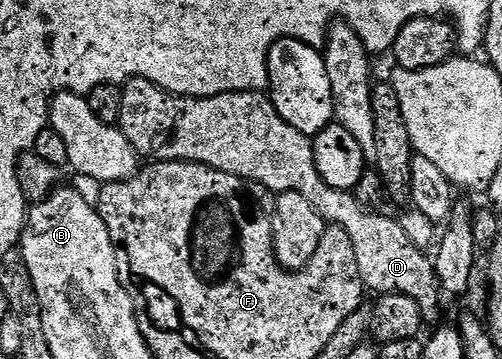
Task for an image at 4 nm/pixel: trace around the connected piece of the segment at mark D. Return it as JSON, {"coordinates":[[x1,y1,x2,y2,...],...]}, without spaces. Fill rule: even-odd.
{"coordinates":[[131,79,120,88,121,91,121,132,131,141,138,156,153,155,154,160,168,161,181,159,185,163,202,163,211,169,219,169,223,173,231,173,235,177,249,183,258,182,278,193,294,191,307,197,326,224,341,227,351,237,355,245,356,260,359,261,361,280,370,292,377,291,378,296,391,293,403,293,411,297,421,307,426,320,433,321,437,315,437,306,441,303,443,292,437,280,437,269,432,258,429,259,422,248,417,247,404,232,403,225,392,219,388,213,372,210,356,198,353,193,331,189,323,177,319,177,319,169,315,165,315,153,310,136,299,133,275,109,273,100,268,94,260,91,236,91,223,93,206,99,192,99,186,95,173,95,163,91,146,79]]}

